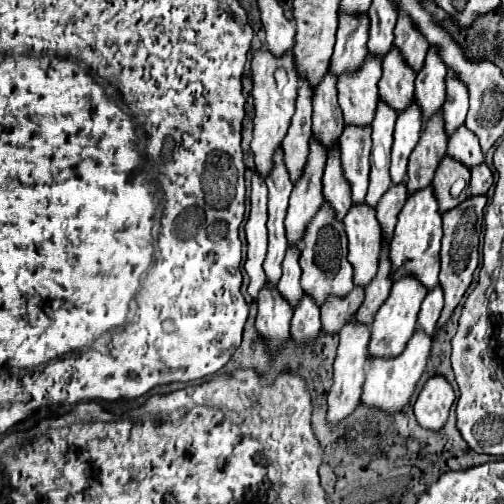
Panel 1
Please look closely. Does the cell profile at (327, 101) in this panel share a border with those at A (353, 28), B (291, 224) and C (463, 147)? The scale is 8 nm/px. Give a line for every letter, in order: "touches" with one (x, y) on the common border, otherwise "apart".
A: touches (333, 72)
B: touches (318, 141)
C: apart

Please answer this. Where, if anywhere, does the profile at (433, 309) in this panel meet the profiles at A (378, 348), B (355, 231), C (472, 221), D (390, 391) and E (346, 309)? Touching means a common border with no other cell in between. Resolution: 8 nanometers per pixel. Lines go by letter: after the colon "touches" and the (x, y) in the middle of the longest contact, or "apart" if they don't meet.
A: touches (419, 308)
B: apart
C: touches (443, 303)
D: touches (425, 332)
E: apart

